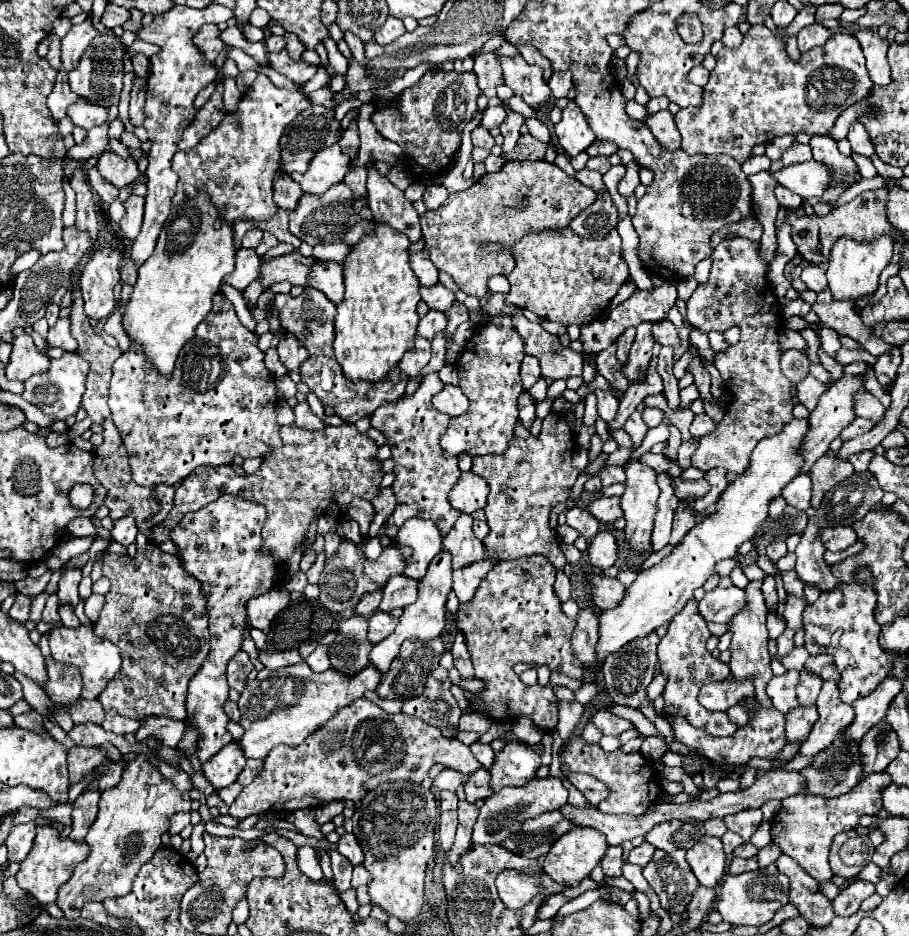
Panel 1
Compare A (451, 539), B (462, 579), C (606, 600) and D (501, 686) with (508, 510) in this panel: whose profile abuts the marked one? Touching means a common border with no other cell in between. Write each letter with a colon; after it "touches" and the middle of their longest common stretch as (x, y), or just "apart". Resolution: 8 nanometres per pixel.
A: touches (483, 548)
B: touches (492, 558)
C: apart
D: touches (531, 555)

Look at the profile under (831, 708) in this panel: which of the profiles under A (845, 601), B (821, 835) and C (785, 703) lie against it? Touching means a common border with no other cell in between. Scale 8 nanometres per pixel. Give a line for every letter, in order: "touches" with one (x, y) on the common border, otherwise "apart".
A: touches (840, 696)
B: apart
C: apart

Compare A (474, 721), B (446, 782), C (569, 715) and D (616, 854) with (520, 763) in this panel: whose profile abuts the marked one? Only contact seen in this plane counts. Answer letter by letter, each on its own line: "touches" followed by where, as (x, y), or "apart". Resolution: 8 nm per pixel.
A: apart
B: apart
C: apart
D: apart

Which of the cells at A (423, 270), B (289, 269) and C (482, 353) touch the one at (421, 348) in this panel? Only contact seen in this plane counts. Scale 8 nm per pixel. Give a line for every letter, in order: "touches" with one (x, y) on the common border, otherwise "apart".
A: apart
B: apart
C: apart

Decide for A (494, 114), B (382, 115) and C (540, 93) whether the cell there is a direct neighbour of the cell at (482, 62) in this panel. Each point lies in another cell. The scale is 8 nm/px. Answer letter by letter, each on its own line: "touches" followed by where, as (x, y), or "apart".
A: apart
B: touches (477, 80)
C: touches (501, 69)

